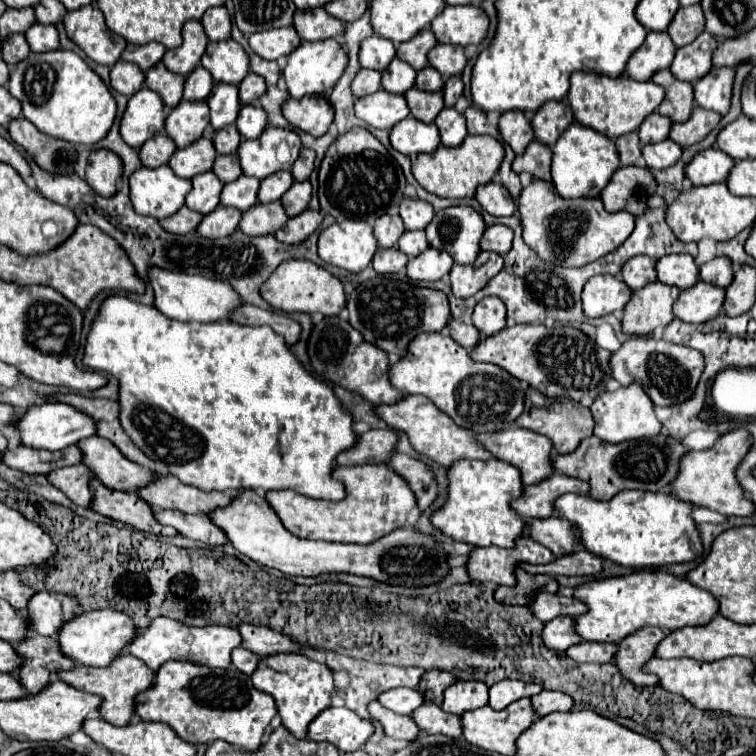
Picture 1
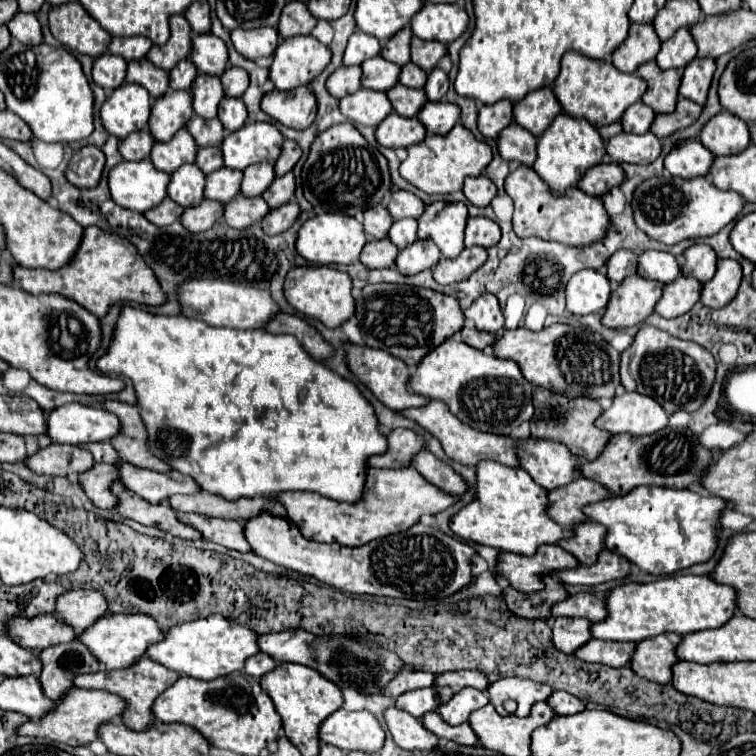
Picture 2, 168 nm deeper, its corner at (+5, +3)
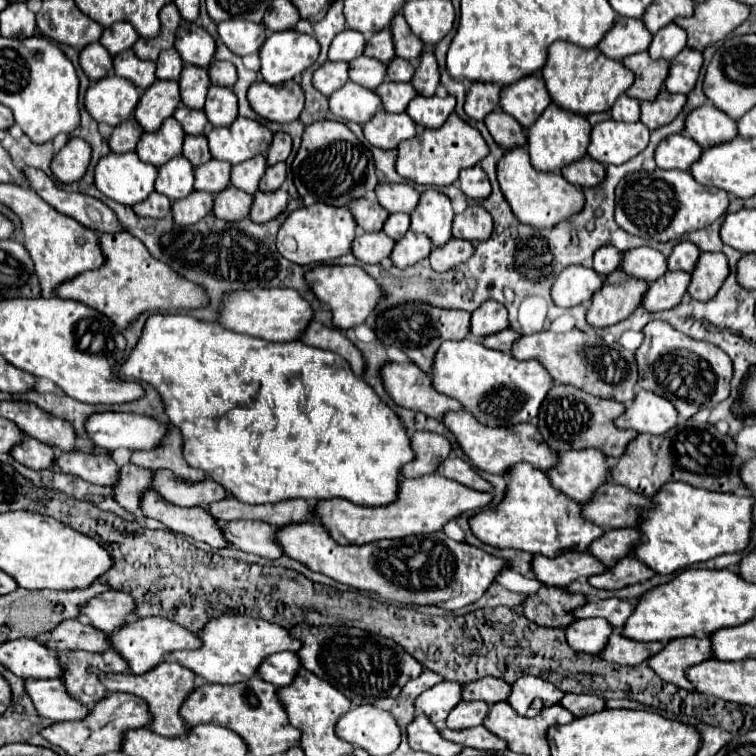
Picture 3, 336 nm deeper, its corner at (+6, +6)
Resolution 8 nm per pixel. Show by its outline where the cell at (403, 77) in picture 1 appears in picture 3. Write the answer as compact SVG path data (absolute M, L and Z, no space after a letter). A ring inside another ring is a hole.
M361 55L349 63L349 79L361 87L375 89L385 81L385 69L387 69L385 63Z

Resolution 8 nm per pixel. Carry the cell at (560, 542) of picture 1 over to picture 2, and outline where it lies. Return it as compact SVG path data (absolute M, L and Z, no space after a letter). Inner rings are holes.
M590 520L572 526L572 538L558 542L560 548L570 552L580 564L594 564L598 552L602 550L602 526Z

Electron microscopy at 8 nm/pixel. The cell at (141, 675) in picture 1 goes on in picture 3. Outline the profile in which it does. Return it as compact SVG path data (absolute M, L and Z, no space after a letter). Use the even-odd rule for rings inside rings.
M165 661L153 669L153 673L145 675L133 675L133 673L97 673L101 683L113 693L113 691L125 691L131 695L137 695L149 703L149 709L153 709L153 731L165 737L183 737L189 733L187 721L179 715L179 709L183 701L189 697L189 693L195 689L195 673L175 661Z

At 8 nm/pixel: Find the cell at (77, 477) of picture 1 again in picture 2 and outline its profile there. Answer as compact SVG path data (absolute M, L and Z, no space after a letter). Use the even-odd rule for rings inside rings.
M94 464L90 470L78 474L78 484L96 508L114 508L116 500L110 494L110 484L118 480L114 464Z

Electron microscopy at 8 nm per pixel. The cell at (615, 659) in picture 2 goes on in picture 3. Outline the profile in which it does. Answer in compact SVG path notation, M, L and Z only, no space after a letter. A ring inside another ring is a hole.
M617 629L609 637L609 645L605 647L605 653L601 657L605 661L613 661L617 665L639 665L659 653L665 647L665 643L641 643L623 637Z

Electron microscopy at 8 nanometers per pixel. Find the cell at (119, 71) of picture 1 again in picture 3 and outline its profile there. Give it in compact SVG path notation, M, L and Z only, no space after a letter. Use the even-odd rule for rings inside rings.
M93 43L93 45L87 45L81 49L79 65L91 81L97 81L111 73L113 61L111 61L111 55L101 47L101 43Z

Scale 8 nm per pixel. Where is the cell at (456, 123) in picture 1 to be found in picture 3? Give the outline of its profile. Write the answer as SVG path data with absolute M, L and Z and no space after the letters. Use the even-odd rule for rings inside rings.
M417 95L409 107L407 107L407 113L409 117L421 125L421 127L441 127L447 117L453 113L455 109L455 97L453 95L447 95L447 97L423 97L423 95Z

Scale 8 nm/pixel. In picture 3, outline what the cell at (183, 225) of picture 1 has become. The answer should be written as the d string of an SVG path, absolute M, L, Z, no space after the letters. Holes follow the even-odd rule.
M155 191L145 201L133 205L133 211L137 215L141 215L141 217L153 217L153 219L167 217L171 213L171 201L165 195L161 195L161 193Z

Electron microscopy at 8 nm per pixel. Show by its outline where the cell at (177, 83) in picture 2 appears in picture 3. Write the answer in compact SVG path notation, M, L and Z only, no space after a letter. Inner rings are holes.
M167 49L159 55L157 59L157 79L171 79L171 81L177 81L179 73L181 73L181 67L183 67L183 61L177 53L177 49Z

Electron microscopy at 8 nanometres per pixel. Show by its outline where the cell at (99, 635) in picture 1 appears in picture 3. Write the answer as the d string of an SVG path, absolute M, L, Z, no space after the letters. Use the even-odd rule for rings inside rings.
M147 617L147 619L139 619L139 621L133 621L129 625L125 625L125 629L109 635L111 641L113 641L113 649L117 653L121 653L131 671L141 675L141 673L147 673L151 669L155 669L159 663L165 661L165 657L173 651L181 651L181 649L199 649L201 647L201 639L199 635L187 631L185 627L165 619L165 617Z

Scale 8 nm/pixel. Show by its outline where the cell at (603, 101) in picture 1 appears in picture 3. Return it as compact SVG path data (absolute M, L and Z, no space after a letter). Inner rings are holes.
M555 41L547 49L547 61L541 69L547 91L555 105L561 105L573 113L589 115L599 111L609 111L619 95L623 95L629 85L633 85L635 75L621 65L599 53L599 49L581 49L569 41Z

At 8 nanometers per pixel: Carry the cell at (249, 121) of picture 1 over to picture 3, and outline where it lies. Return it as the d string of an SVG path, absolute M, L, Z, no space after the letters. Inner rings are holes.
M211 85L203 111L213 127L229 125L229 121L237 117L237 97L233 97L233 91L229 87Z

